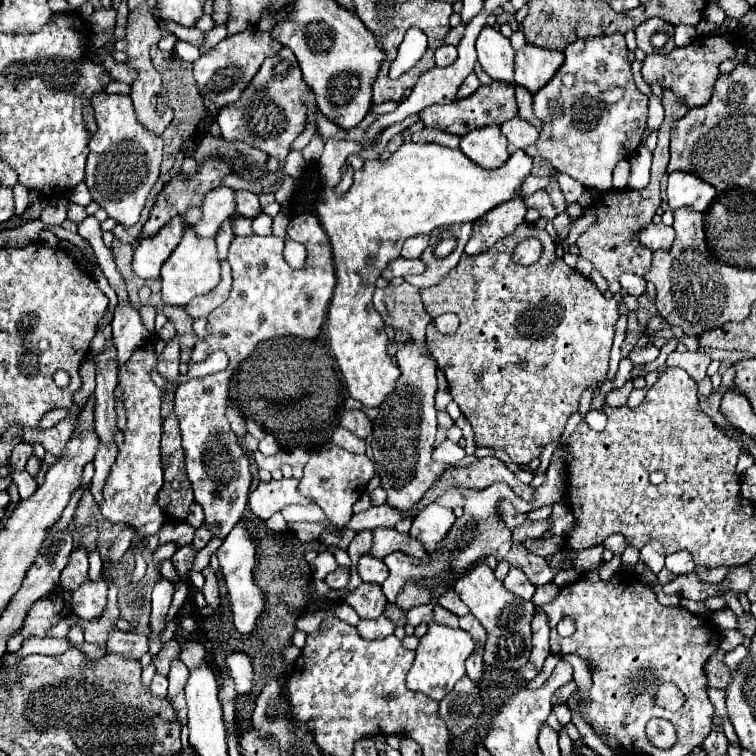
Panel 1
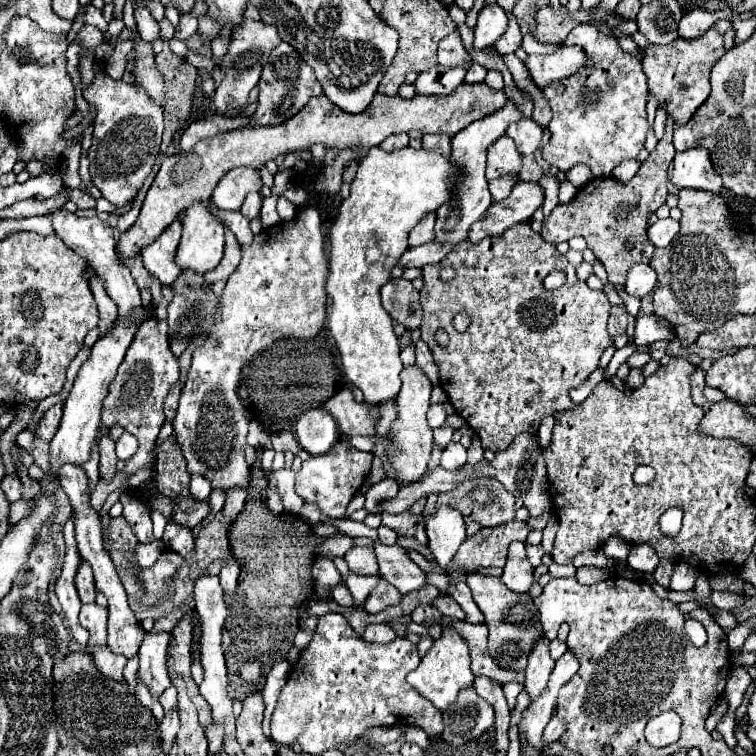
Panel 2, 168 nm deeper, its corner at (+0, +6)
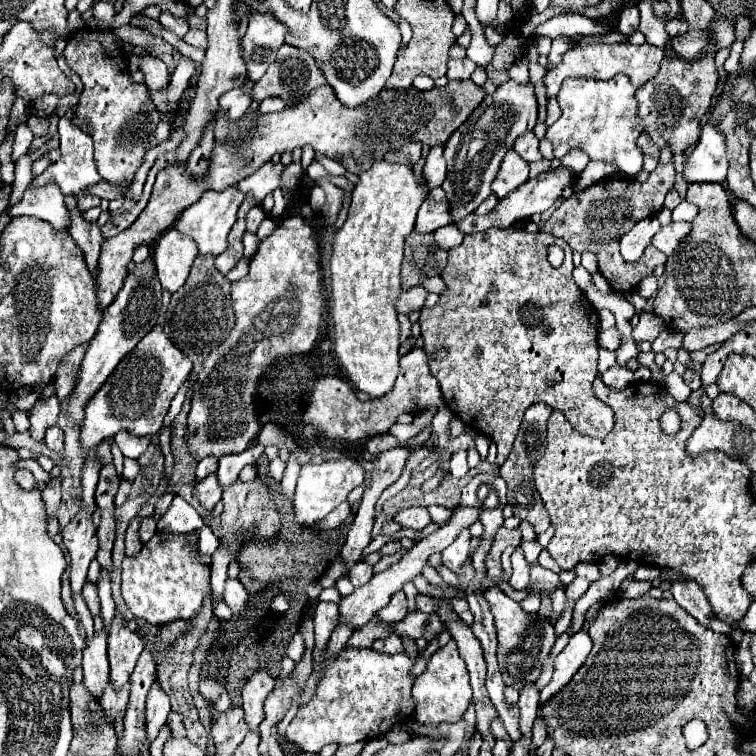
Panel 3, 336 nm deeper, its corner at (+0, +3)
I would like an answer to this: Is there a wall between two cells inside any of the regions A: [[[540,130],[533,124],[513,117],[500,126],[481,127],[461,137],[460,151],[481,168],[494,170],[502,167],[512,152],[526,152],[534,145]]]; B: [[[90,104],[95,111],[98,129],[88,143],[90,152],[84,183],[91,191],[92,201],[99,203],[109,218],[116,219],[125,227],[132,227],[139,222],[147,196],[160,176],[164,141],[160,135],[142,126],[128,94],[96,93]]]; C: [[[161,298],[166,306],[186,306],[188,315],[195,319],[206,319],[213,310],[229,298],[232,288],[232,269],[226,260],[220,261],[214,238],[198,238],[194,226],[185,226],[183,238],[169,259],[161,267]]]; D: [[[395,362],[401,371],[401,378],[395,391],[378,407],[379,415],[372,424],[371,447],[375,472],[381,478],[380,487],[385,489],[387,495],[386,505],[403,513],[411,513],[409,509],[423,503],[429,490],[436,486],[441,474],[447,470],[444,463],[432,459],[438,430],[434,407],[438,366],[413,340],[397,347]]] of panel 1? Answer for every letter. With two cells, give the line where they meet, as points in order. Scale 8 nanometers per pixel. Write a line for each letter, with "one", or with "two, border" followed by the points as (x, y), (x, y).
A: two, border (500, 126), (500, 132), (506, 138), (507, 149), (510, 153)
B: one
C: two, border (220, 261), (221, 271), (216, 285), (207, 294), (194, 297), (187, 306)
D: one

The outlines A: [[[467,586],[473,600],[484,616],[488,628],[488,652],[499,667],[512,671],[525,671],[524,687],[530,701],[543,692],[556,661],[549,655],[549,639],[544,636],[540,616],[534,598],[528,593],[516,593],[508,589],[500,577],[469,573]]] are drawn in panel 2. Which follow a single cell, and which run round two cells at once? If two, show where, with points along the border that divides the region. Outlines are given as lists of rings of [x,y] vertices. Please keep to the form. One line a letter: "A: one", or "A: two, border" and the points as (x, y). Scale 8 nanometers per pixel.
A: two, border (543, 636), (540, 635), (535, 640), (528, 652), (524, 670)

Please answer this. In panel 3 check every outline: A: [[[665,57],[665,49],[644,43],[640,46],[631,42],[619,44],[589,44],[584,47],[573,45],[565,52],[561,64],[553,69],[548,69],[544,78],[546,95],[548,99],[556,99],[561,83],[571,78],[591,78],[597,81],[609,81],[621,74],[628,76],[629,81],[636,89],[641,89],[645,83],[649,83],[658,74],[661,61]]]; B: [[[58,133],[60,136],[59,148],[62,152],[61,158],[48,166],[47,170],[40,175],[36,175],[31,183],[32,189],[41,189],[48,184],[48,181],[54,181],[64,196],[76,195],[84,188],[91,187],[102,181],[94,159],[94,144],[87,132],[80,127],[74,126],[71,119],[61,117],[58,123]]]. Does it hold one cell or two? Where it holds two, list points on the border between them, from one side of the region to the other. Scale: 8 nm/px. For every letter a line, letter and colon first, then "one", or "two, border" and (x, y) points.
A: one
B: one

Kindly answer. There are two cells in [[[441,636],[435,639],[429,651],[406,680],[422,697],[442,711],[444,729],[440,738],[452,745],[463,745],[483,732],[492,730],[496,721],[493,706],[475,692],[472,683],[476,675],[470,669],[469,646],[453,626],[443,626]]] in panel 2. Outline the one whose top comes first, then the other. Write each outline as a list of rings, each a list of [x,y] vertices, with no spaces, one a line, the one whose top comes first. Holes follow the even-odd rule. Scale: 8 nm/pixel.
[[[443,626],[442,630],[441,636],[433,641],[432,647],[420,658],[418,667],[407,674],[406,680],[422,697],[431,701],[436,709],[445,712],[457,699],[459,690],[472,685],[476,675],[470,669],[470,650],[465,639],[453,626]]]
[[[472,685],[461,688],[457,699],[442,712],[444,729],[440,738],[452,745],[463,745],[483,732],[492,730],[496,721],[493,706],[475,692]]]

